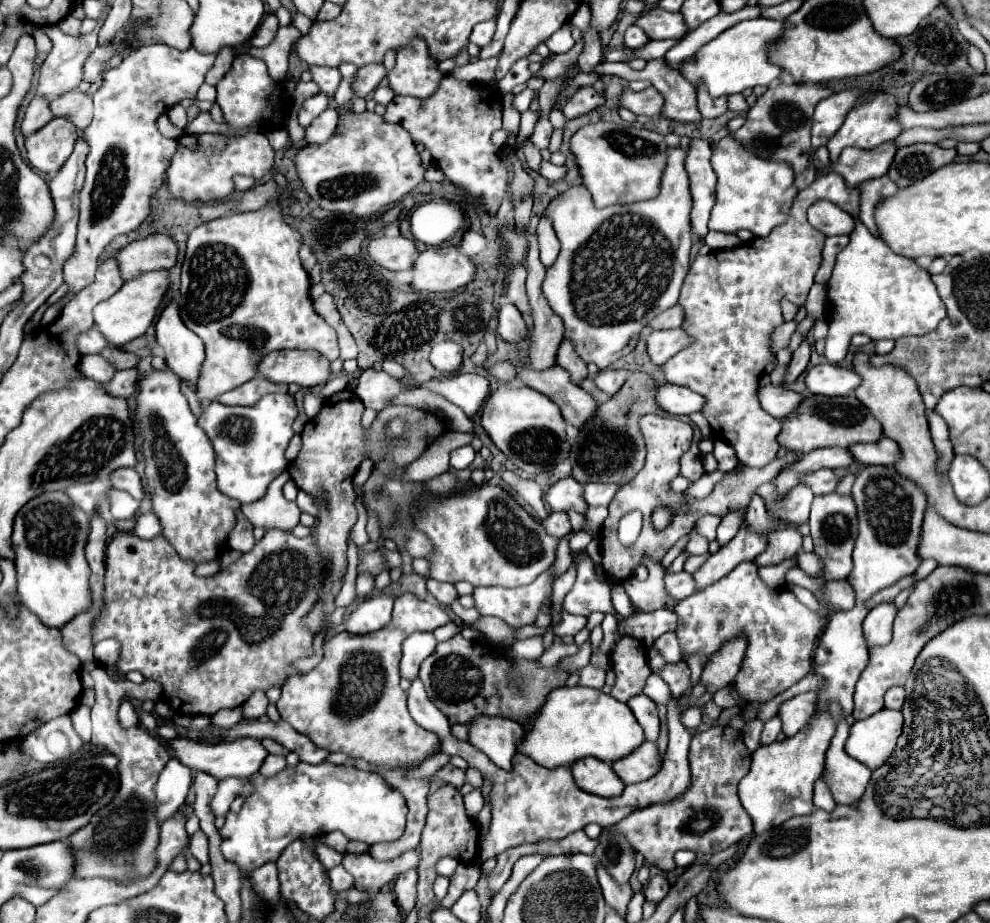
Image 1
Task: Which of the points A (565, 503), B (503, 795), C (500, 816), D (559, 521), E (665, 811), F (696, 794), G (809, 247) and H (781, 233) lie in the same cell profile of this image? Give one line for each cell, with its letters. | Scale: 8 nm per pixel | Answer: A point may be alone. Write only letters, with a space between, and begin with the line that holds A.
A
B C
D
E F
G H

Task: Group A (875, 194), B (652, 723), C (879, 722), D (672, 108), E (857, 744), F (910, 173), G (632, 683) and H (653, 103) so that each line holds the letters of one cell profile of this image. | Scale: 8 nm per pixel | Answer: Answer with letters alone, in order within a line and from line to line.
A
B
C E
D
F
G
H

